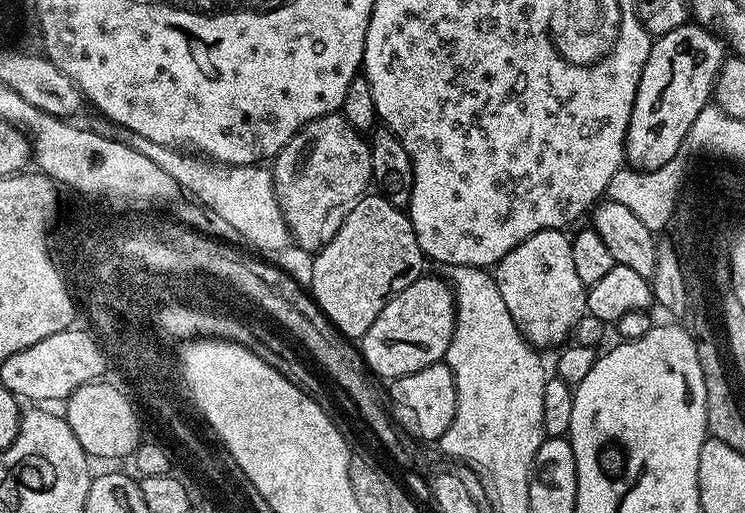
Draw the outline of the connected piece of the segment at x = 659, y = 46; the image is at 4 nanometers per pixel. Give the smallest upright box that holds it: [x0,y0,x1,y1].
[624,22,725,172]

